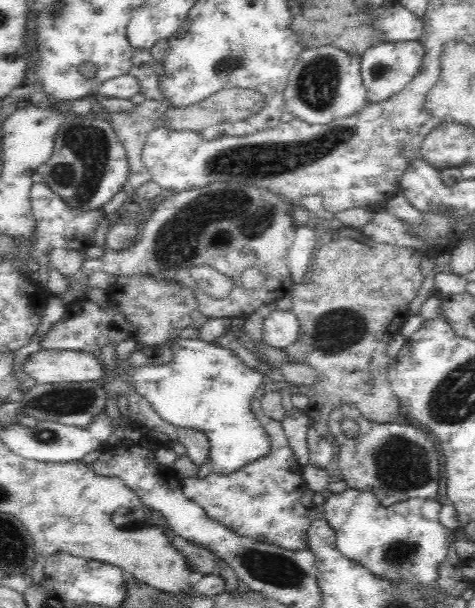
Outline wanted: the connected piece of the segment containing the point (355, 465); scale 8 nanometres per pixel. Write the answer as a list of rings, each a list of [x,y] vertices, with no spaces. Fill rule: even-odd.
[[[343,405],[337,411],[331,413],[328,423],[329,432],[337,438],[340,445],[338,456],[338,470],[341,479],[346,483],[347,488],[355,488],[359,491],[371,492],[383,507],[391,507],[395,503],[417,498],[434,500],[437,497],[437,485],[439,485],[439,455],[433,439],[425,433],[425,428],[415,428],[403,423],[375,423],[369,421],[355,409],[353,405]],[[345,419],[355,422],[357,431],[354,436],[345,436],[342,433],[341,425]]]

